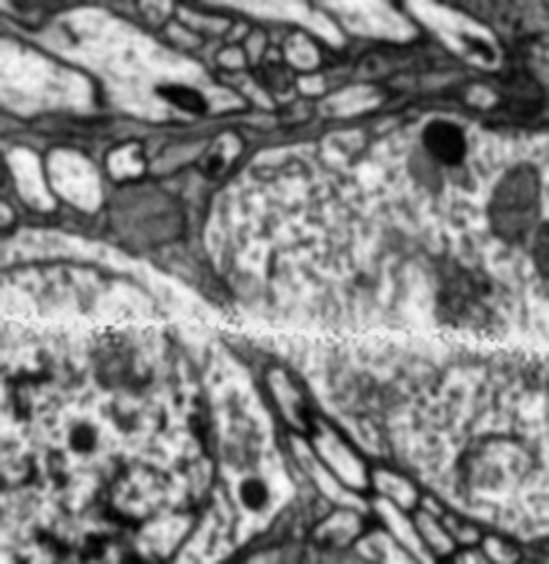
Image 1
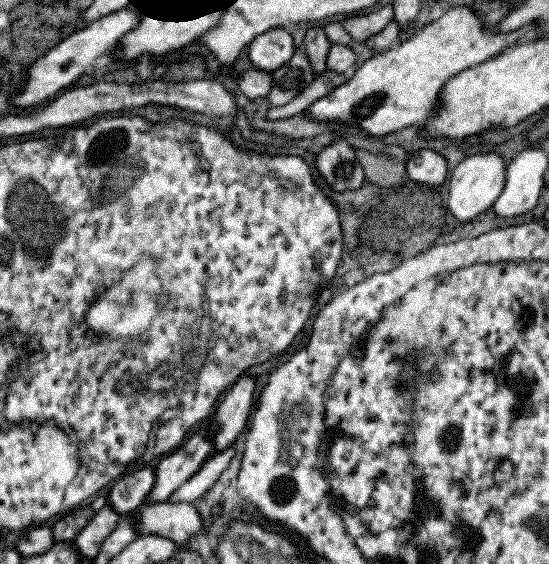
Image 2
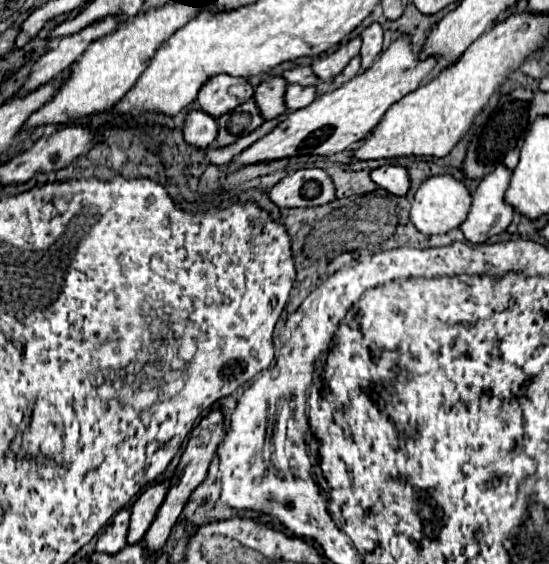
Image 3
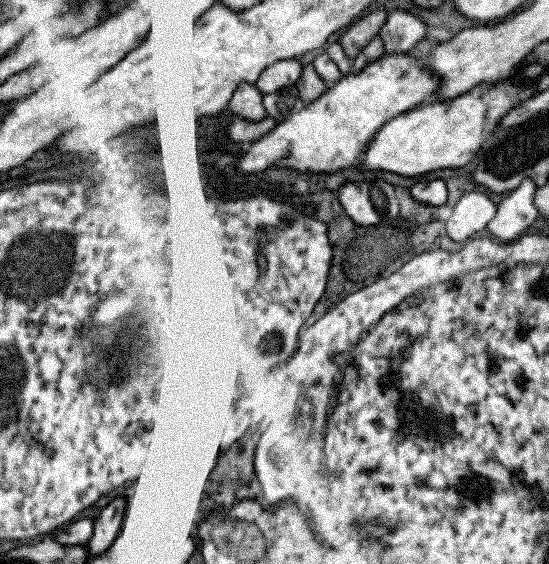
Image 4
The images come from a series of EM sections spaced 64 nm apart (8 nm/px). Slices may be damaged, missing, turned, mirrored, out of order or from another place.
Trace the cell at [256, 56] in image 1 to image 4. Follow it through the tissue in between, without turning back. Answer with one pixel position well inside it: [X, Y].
[311, 86]

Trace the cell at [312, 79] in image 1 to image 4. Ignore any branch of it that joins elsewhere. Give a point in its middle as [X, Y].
[247, 101]

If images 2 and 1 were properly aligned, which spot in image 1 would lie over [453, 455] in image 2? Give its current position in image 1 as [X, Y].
[78, 454]

